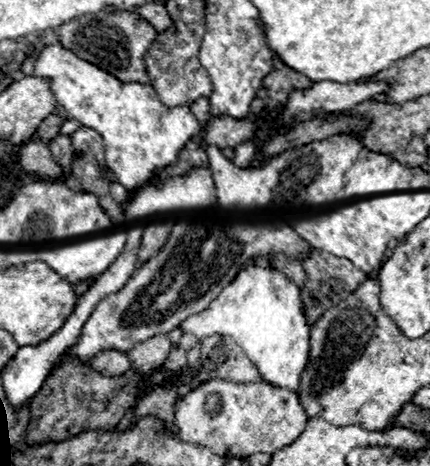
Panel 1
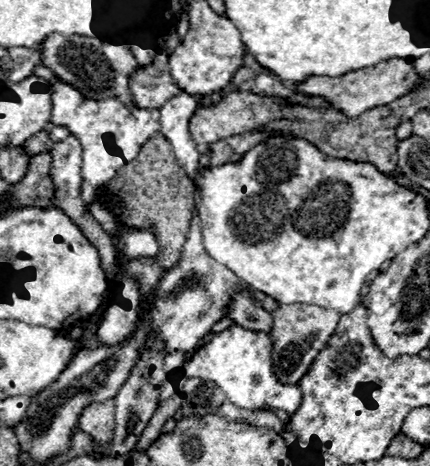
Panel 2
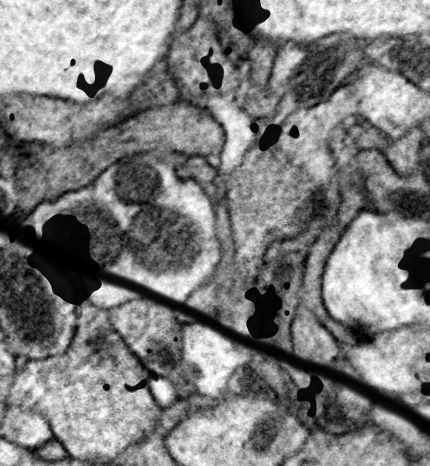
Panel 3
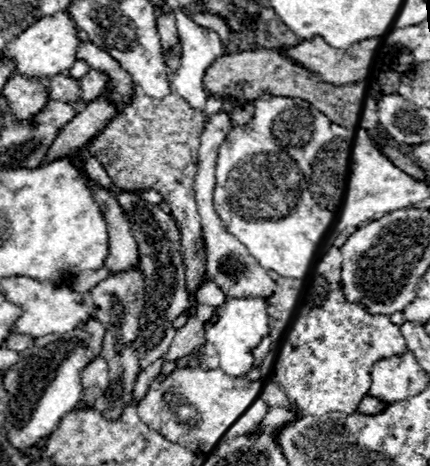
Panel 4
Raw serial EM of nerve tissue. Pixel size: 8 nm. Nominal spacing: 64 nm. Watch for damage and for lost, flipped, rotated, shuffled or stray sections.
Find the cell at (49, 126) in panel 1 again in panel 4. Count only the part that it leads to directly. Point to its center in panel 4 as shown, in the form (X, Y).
(65, 88)

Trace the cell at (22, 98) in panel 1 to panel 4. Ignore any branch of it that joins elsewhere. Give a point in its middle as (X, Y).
(49, 48)

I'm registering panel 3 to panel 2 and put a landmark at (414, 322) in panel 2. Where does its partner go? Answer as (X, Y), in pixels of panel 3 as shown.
(31, 326)

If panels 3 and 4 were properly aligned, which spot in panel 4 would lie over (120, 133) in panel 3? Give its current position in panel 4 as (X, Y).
(307, 78)

